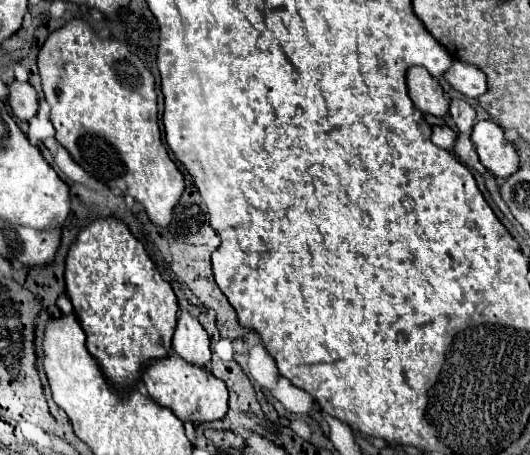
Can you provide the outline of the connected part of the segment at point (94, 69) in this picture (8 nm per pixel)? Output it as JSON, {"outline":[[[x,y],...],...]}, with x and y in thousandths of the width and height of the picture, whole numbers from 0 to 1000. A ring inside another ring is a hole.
{"outline":[[[132,44],[91,79],[72,114],[72,149],[83,211],[94,229],[94,268],[106,281],[106,308],[132,334],[140,356],[196,409],[211,418],[223,413],[234,431],[249,431],[264,444],[287,492],[317,497],[325,462],[347,422],[347,382],[325,356],[302,308],[287,158],[238,105],[236,92],[189,88],[158,44]]]}

